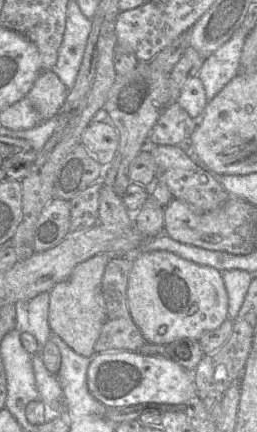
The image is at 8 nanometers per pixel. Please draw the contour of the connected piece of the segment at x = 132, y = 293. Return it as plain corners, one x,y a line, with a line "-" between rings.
168,251
137,255
129,275
127,305
147,343
167,345
180,338
198,340
228,318
228,296
221,272

